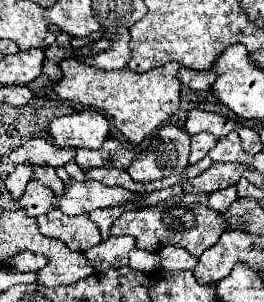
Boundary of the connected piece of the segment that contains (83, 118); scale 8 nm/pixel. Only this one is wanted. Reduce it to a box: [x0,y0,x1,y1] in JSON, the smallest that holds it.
[50,111,110,149]

